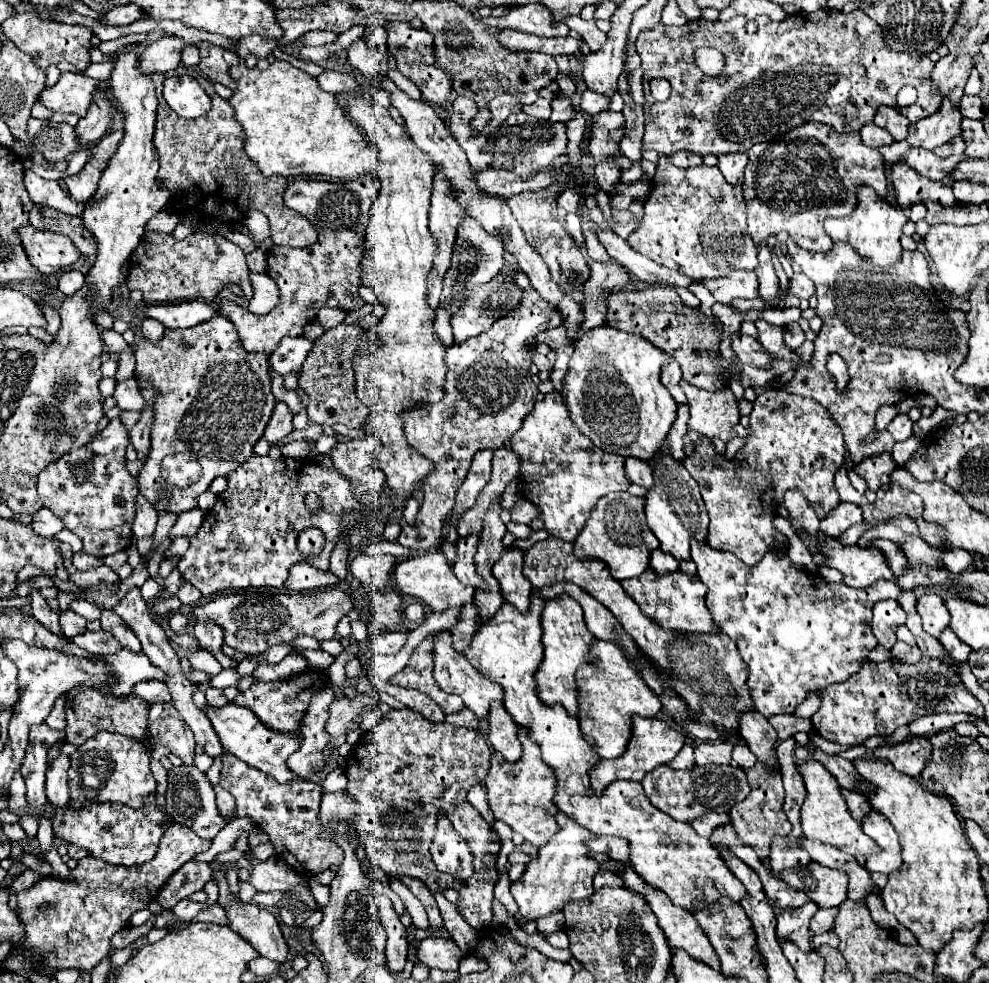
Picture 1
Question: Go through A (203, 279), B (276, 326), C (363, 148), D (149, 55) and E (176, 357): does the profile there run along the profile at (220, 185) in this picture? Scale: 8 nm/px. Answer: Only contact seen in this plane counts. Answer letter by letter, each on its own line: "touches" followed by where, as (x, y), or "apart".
A: touches (206, 231)
B: touches (303, 216)
C: touches (245, 149)
D: touches (161, 72)
E: apart

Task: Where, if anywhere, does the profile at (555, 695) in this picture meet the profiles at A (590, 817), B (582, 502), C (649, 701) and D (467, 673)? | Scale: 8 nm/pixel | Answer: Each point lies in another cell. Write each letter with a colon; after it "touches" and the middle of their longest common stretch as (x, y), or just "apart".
A: touches (537, 668)
B: apart
C: touches (575, 676)
D: apart

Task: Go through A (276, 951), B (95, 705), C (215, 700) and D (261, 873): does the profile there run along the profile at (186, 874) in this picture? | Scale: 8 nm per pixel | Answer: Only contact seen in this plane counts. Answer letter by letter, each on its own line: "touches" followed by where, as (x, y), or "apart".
A: touches (212, 871)
B: apart
C: apart
D: apart

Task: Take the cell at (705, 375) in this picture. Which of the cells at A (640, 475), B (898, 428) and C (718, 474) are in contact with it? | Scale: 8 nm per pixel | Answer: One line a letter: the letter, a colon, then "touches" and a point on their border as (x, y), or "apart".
A: apart
B: apart
C: apart

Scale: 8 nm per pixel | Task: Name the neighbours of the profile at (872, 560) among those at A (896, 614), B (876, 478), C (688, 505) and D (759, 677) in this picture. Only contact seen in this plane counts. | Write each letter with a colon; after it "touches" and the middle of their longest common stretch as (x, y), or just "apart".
A: apart
B: apart
C: apart
D: touches (866, 586)

